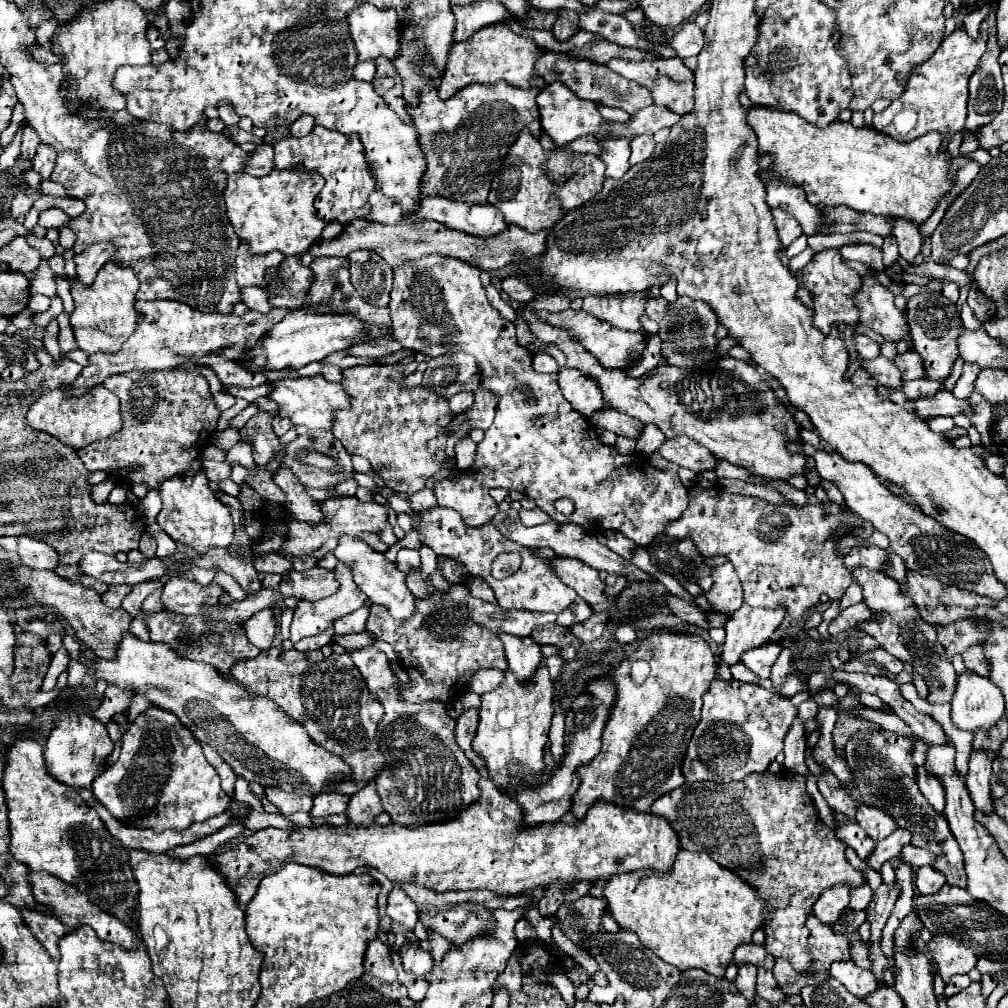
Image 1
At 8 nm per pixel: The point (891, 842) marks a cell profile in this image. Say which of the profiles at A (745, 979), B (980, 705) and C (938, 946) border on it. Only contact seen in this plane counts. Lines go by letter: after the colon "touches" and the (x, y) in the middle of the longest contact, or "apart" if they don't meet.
A: apart
B: apart
C: apart

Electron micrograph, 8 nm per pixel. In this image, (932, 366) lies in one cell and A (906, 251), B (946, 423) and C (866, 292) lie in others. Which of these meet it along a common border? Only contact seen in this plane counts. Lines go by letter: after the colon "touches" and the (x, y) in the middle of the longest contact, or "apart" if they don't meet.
A: apart
B: apart
C: touches (910, 335)

